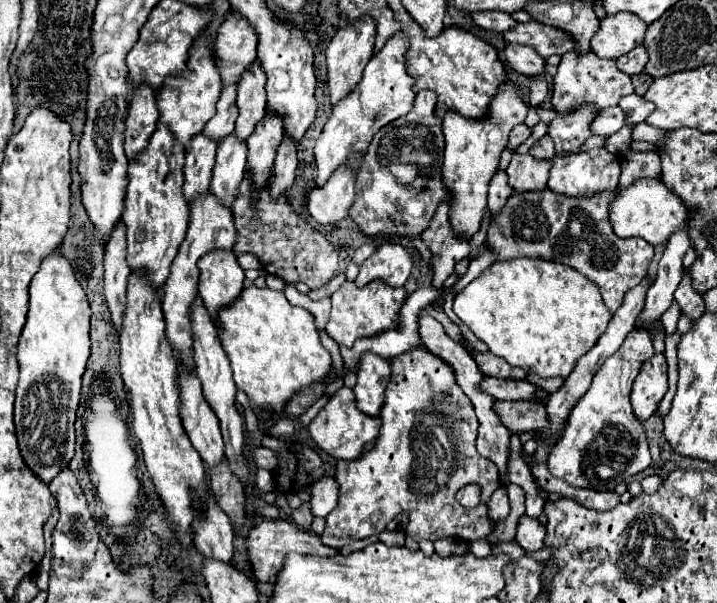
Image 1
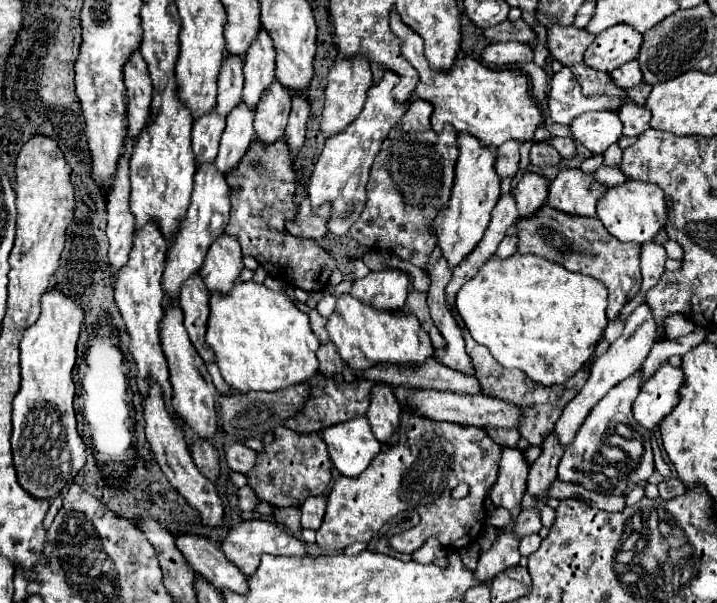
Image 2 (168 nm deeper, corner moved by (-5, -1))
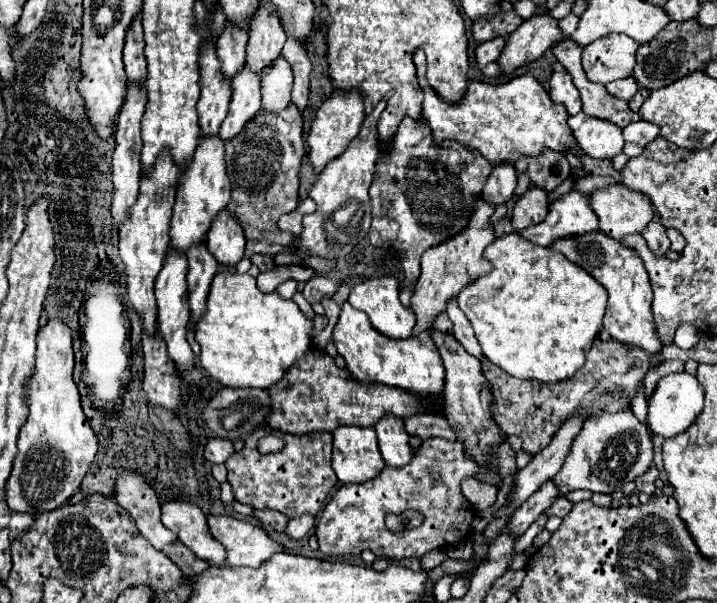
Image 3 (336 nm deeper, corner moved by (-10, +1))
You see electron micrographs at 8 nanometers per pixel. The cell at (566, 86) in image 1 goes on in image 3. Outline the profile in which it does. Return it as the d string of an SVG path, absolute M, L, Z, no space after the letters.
M554 72L550 78L550 98L556 104L564 104L568 114L578 114L582 110L580 94L572 84L572 76L568 72Z

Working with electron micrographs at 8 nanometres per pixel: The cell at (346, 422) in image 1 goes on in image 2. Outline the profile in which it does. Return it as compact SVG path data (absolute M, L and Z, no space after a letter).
M357 416L355 420L347 420L347 424L325 428L321 436L329 448L335 468L345 476L359 476L381 450L367 416Z

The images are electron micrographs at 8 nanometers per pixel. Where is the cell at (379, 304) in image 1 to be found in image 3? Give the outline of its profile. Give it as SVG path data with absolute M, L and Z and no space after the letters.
M344 302L340 320L334 328L334 344L338 348L338 354L346 360L346 368L350 370L352 378L358 382L364 382L364 384L378 382L378 384L386 384L392 388L400 388L430 404L436 404L438 396L442 396L444 366L432 342L432 336L430 338L406 338L406 340L386 338L370 326L368 316L364 312Z

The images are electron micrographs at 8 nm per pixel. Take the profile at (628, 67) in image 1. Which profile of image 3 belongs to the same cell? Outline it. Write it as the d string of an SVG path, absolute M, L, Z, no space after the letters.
M630 76L630 78L622 78L622 80L616 80L616 82L606 84L606 90L608 90L614 98L620 98L620 100L626 100L626 102L628 102L628 100L636 94L638 84L636 84L634 78Z

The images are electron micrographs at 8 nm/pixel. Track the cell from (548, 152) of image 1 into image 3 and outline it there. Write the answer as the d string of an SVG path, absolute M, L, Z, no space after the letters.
M546 150L538 158L520 158L514 168L518 174L526 172L530 182L546 192L552 192L572 174L566 156L552 150Z

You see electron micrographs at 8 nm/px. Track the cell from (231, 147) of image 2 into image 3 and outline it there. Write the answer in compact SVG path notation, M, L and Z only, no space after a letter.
M244 66L232 78L232 100L228 108L228 116L220 124L220 138L228 140L236 136L244 124L260 110L260 74L252 74L248 66Z

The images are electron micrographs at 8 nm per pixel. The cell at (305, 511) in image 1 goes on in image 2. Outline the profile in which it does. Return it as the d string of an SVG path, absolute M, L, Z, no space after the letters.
M277 508L275 510L275 522L283 524L291 534L299 534L303 528L299 524L299 508Z

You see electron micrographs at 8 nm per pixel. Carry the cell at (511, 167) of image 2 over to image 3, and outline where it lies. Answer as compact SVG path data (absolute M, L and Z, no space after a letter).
M500 164L500 166L494 166L494 172L492 176L488 178L484 190L482 190L482 196L484 196L484 202L492 204L492 206L498 206L498 204L504 204L512 198L514 194L514 188L516 188L516 170L512 164Z

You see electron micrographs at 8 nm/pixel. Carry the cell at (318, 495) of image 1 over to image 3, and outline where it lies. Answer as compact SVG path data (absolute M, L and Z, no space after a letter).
M304 514L304 516L298 516L298 518L288 520L288 526L286 526L284 534L290 536L290 538L294 538L294 540L300 540L300 538L304 538L312 528L314 528L314 516Z

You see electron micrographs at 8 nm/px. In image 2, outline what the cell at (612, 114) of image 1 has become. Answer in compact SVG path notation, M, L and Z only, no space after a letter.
M587 112L571 122L571 134L589 150L603 154L621 138L623 124L615 112Z

